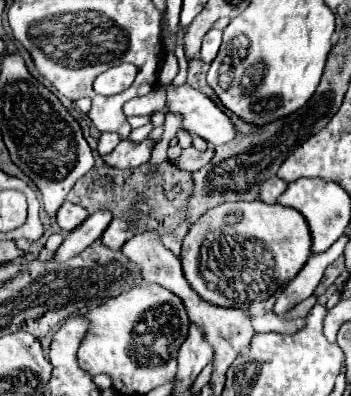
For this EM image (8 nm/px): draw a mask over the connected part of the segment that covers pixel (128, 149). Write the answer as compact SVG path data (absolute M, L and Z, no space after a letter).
M120 141L116 145L116 149L108 155L102 157L102 161L108 167L114 169L132 169L132 167L140 167L144 163L148 163L150 153L152 153L154 143L152 141L142 141L142 143L130 143L130 141Z

